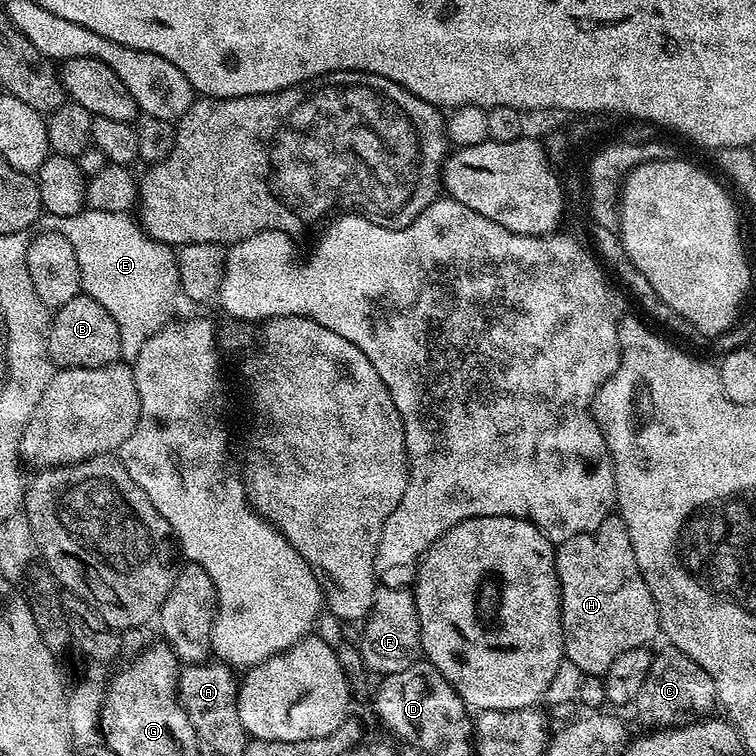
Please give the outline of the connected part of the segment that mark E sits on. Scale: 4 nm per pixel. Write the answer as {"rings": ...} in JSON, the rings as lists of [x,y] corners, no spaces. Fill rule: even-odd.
{"rings":[[[88,208],[73,216],[55,217],[54,228],[60,232],[62,238],[66,238],[66,242],[70,242],[74,258],[78,258],[83,295],[98,302],[98,306],[102,306],[102,310],[106,310],[106,314],[114,318],[120,335],[121,357],[128,362],[135,361],[138,350],[142,350],[142,346],[146,346],[153,334],[173,319],[176,296],[178,300],[181,295],[173,245],[151,240],[127,212],[102,212]]]}

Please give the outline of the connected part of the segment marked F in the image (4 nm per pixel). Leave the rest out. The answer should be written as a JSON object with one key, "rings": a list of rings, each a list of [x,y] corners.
{"rings":[[[385,588],[377,591],[366,619],[363,621],[364,637],[360,640],[360,652],[364,655],[364,664],[373,668],[379,674],[390,672],[404,672],[412,664],[417,663],[421,655],[420,647],[420,623],[418,622],[418,610],[416,609],[415,595],[408,588]]]}

